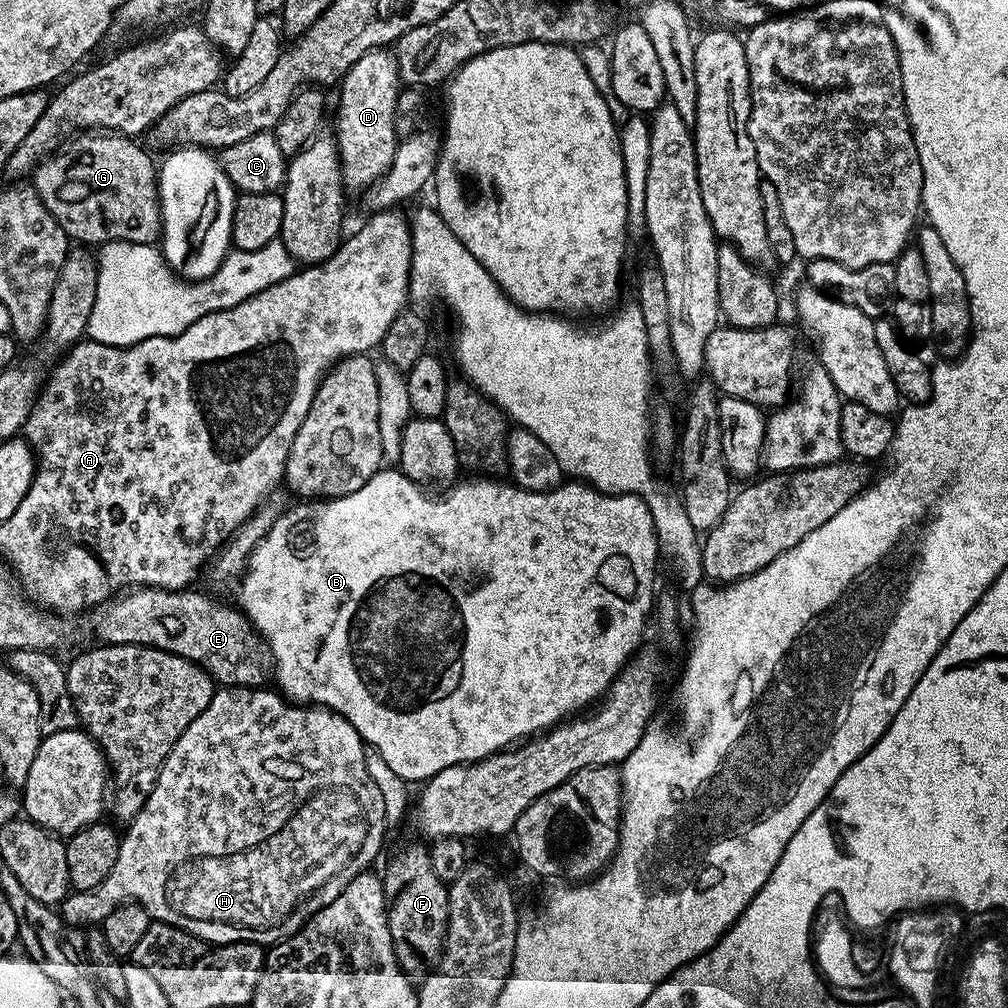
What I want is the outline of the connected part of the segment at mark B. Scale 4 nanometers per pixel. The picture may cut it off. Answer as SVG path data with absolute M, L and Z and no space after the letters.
M381 470L372 475L370 482L366 482L366 486L354 490L354 494L316 498L311 502L296 502L300 504L294 505L289 512L288 509L281 511L279 518L273 522L270 530L250 554L248 567L245 568L243 576L238 581L238 587L240 587L238 608L248 617L253 628L260 633L264 643L268 646L268 651L272 654L274 680L280 683L278 685L279 691L289 701L299 702L305 706L328 708L332 712L337 712L342 718L346 718L346 722L350 722L350 726L354 726L354 730L358 730L358 734L364 740L365 745L371 746L378 754L382 754L382 758L386 758L390 770L394 770L394 774L398 774L398 778L402 778L405 782L413 782L412 780L427 782L434 774L438 774L455 764L467 764L474 760L492 756L495 752L503 752L513 747L517 742L523 742L541 732L547 732L549 728L556 727L565 718L595 705L611 688L617 676L623 672L624 665L637 655L638 649L636 647L639 646L640 639L644 636L644 627L647 626L648 620L650 624L650 617L654 612L654 593L657 591L656 556L658 557L654 522L657 517L652 513L651 506L648 505L651 503L643 496L635 496L632 492L614 496L611 492L600 492L591 484L581 482L576 478L569 479L569 481L569 484L567 482L557 484L548 492L531 492L525 488L519 488L514 482L499 484L496 480L464 480L461 484L453 483L451 485L453 488L441 500L431 500L424 493L427 491L416 481L405 476L403 472Z

